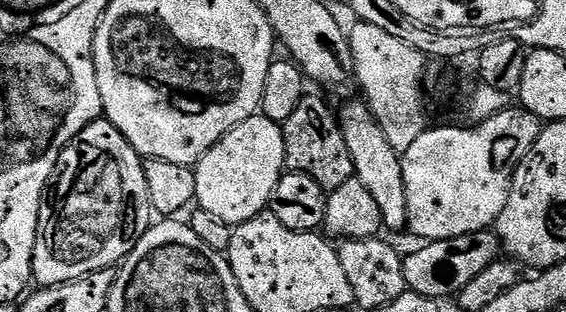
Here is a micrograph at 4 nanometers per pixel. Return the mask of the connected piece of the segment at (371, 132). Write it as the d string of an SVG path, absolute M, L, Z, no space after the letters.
M366 101L351 102L341 110L341 125L345 144L349 144L349 156L353 156L355 165L355 177L365 184L367 191L373 195L373 201L377 208L381 208L381 220L384 227L391 230L408 229L407 205L405 204L405 180L403 179L403 159L400 151L385 140L385 132L377 124L377 120L371 115L371 110Z

